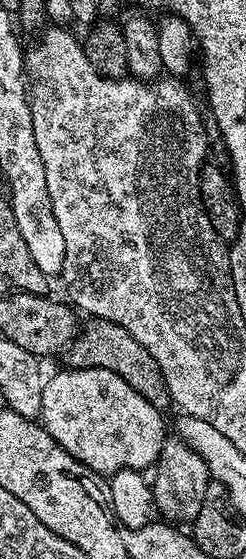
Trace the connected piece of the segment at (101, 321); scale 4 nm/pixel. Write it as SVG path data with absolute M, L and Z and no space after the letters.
M105 317L89 319L86 322L69 344L69 348L64 350L64 368L115 371L123 380L131 383L131 387L135 387L135 391L139 391L139 395L143 395L147 403L151 403L156 409L168 410L171 402L167 383L163 379L159 363L155 363L155 355L151 355L151 351L147 351L147 347L143 347L143 343L139 343L139 339L135 339L135 335L127 331L127 327L119 327L119 323L108 321Z

